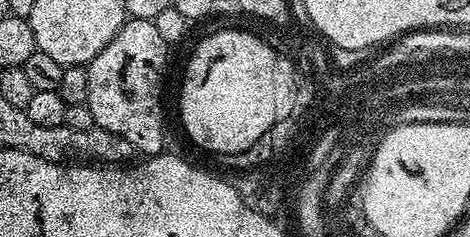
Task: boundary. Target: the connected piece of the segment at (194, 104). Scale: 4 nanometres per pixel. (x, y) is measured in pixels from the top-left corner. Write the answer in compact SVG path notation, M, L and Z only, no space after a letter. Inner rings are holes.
M233 30L216 31L193 49L180 87L180 119L185 133L197 148L218 154L248 149L278 118L276 51L251 30Z

